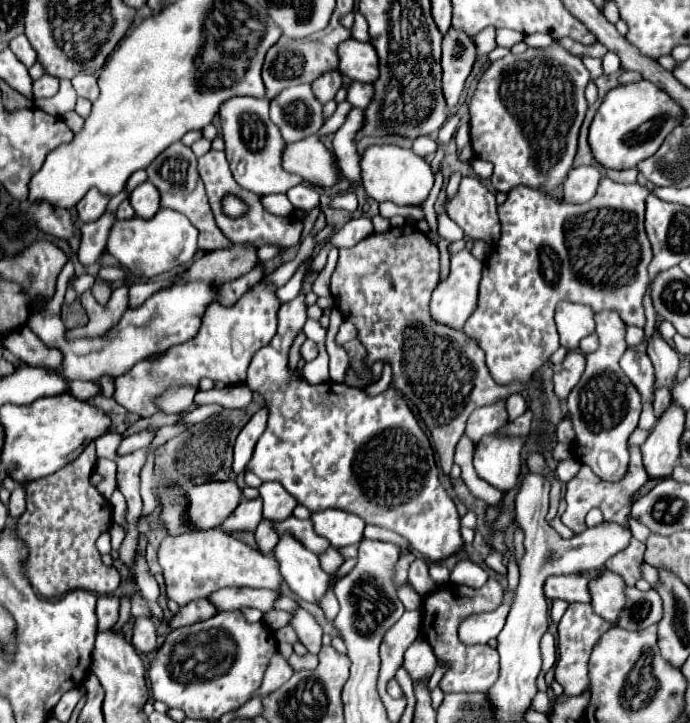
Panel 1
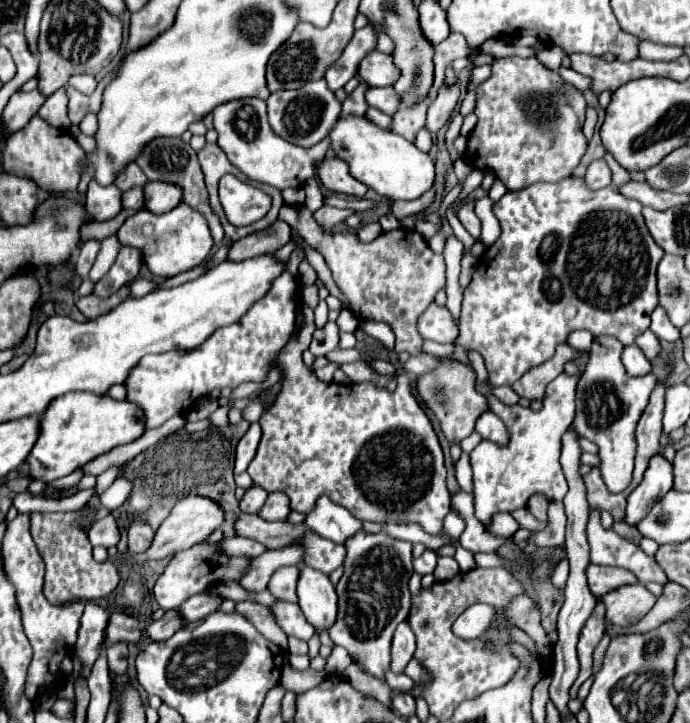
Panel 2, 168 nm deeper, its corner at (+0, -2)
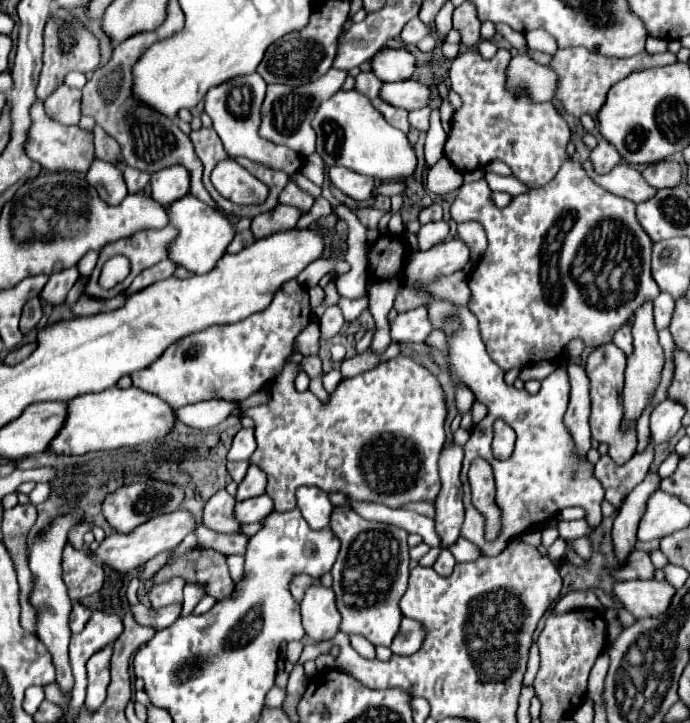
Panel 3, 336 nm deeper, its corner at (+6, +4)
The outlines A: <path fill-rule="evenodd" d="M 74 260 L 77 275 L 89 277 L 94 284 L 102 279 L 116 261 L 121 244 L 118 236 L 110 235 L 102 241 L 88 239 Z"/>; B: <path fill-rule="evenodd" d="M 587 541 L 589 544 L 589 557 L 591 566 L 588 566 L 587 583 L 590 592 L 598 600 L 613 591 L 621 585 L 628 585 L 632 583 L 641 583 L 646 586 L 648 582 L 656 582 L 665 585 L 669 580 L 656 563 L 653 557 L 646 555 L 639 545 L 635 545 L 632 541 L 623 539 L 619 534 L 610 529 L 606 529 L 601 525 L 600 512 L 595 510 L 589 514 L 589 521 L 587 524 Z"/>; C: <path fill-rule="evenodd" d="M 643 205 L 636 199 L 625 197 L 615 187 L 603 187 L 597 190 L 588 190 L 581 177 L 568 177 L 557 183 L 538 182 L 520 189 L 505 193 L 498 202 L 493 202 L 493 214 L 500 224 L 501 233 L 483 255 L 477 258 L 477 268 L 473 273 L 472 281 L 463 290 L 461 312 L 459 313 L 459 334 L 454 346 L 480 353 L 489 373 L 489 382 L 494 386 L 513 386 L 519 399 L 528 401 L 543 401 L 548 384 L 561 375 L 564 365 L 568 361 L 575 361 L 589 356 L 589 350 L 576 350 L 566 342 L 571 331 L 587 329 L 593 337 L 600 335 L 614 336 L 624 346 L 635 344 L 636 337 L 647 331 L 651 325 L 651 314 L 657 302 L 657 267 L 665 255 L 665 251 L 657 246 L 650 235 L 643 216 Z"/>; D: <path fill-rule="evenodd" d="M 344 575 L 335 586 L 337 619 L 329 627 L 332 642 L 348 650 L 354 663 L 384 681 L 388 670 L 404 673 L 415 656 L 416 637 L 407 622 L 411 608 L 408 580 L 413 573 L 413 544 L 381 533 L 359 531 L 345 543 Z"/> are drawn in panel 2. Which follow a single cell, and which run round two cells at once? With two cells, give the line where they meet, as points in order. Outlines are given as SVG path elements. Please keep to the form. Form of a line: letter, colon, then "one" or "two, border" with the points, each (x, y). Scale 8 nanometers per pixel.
A: two, border (101, 241), (93, 264), (88, 271), (89, 276)
B: two, border (591, 564), (624, 568), (637, 581)
C: two, border (565, 342), (561, 342), (555, 348), (554, 353), (548, 360), (530, 368), (513, 385)
D: two, border (406, 622), (402, 621), (394, 629), (390, 642), (389, 669)

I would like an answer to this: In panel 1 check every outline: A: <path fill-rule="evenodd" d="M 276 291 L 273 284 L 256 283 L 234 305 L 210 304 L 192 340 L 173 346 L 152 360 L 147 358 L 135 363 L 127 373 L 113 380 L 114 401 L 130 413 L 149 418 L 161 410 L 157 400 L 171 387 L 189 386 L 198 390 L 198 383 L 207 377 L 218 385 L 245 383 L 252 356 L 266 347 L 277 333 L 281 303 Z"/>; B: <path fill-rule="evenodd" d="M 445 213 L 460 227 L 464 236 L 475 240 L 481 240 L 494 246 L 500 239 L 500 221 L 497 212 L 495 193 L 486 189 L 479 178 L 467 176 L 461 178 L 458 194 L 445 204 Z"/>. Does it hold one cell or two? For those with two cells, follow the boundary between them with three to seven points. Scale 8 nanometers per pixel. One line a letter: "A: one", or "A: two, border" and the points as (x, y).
A: one
B: one

